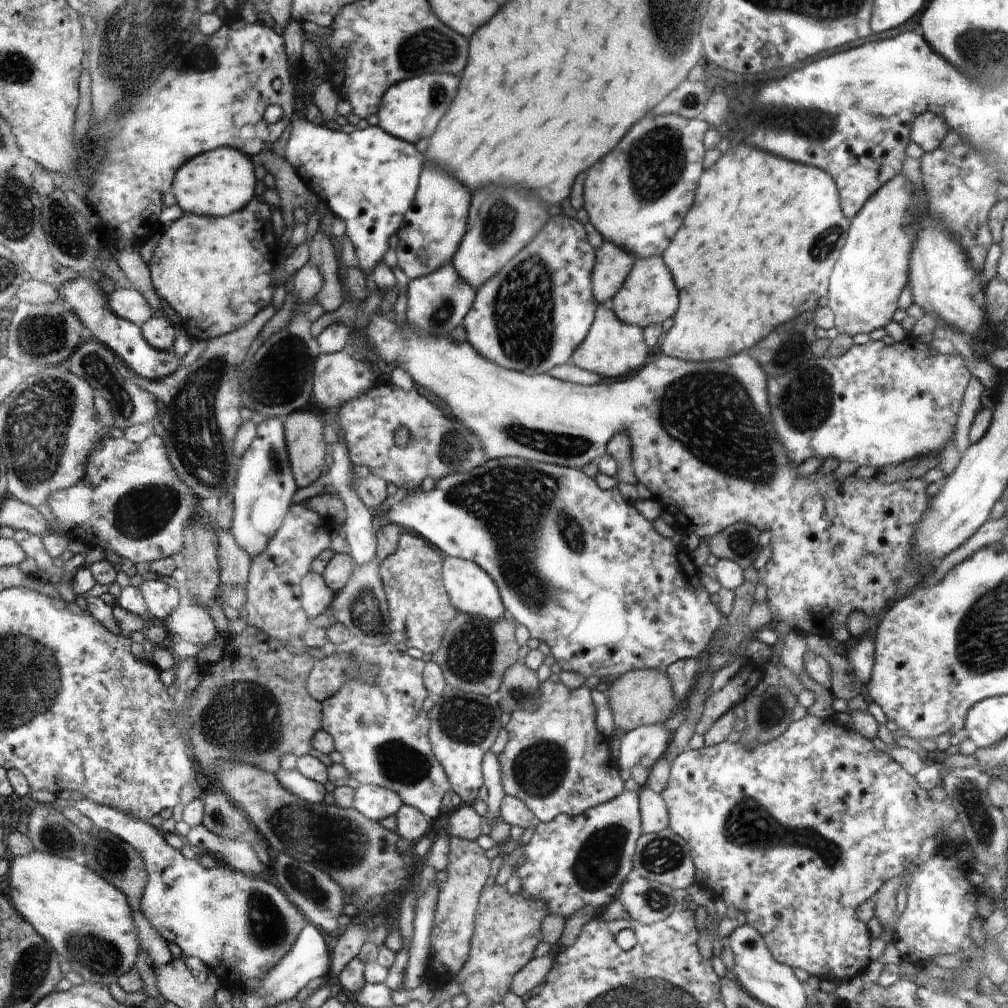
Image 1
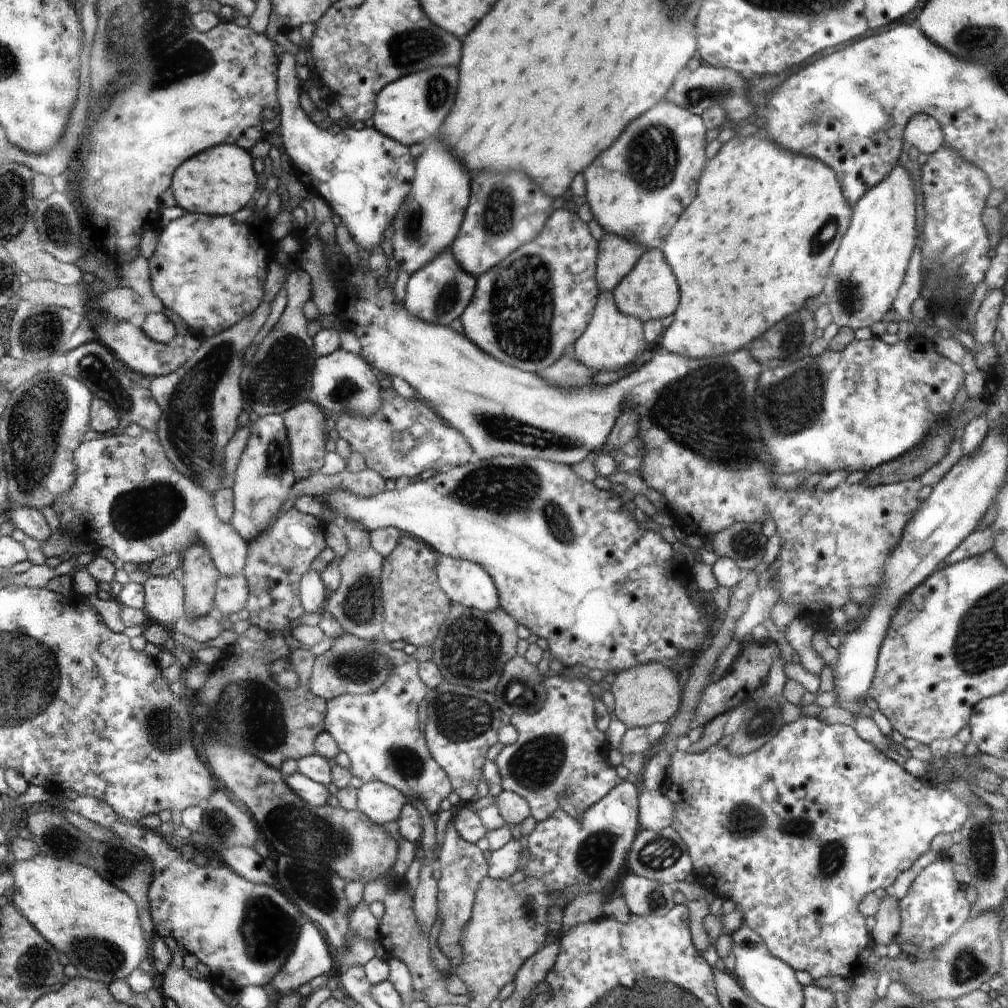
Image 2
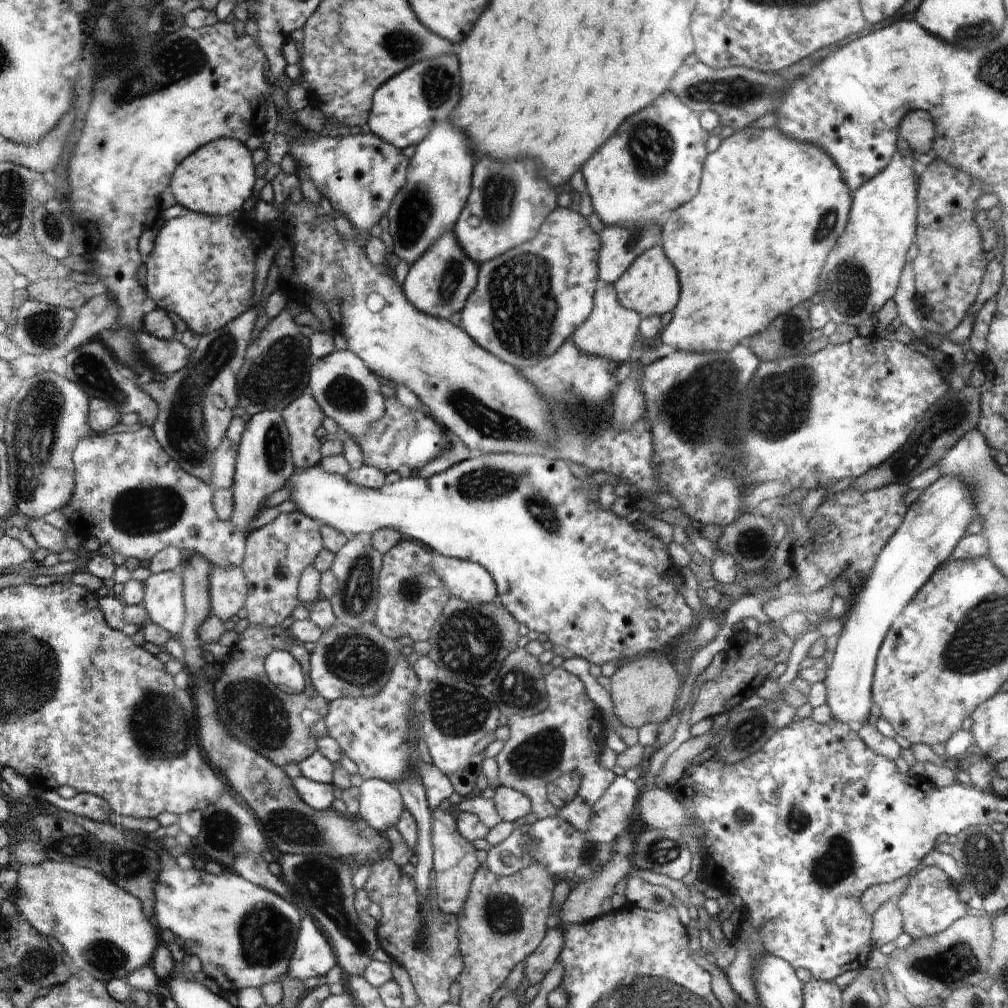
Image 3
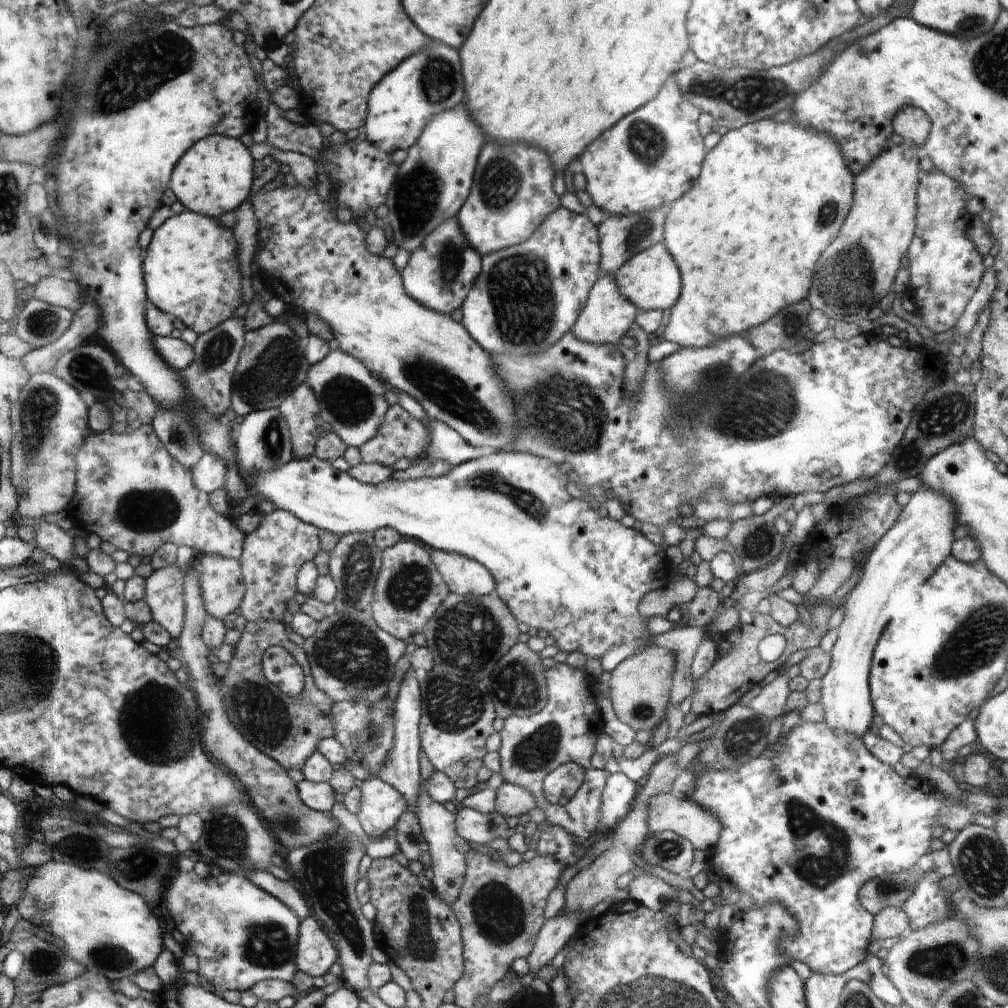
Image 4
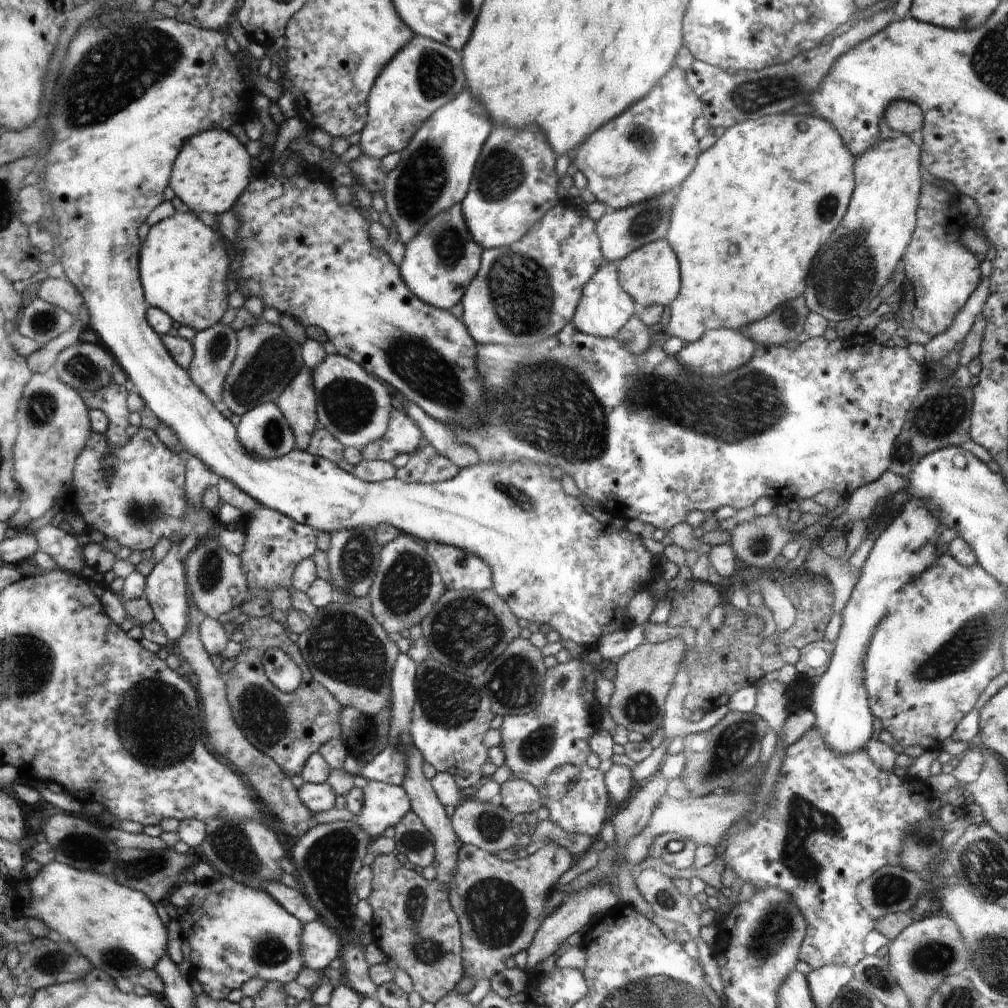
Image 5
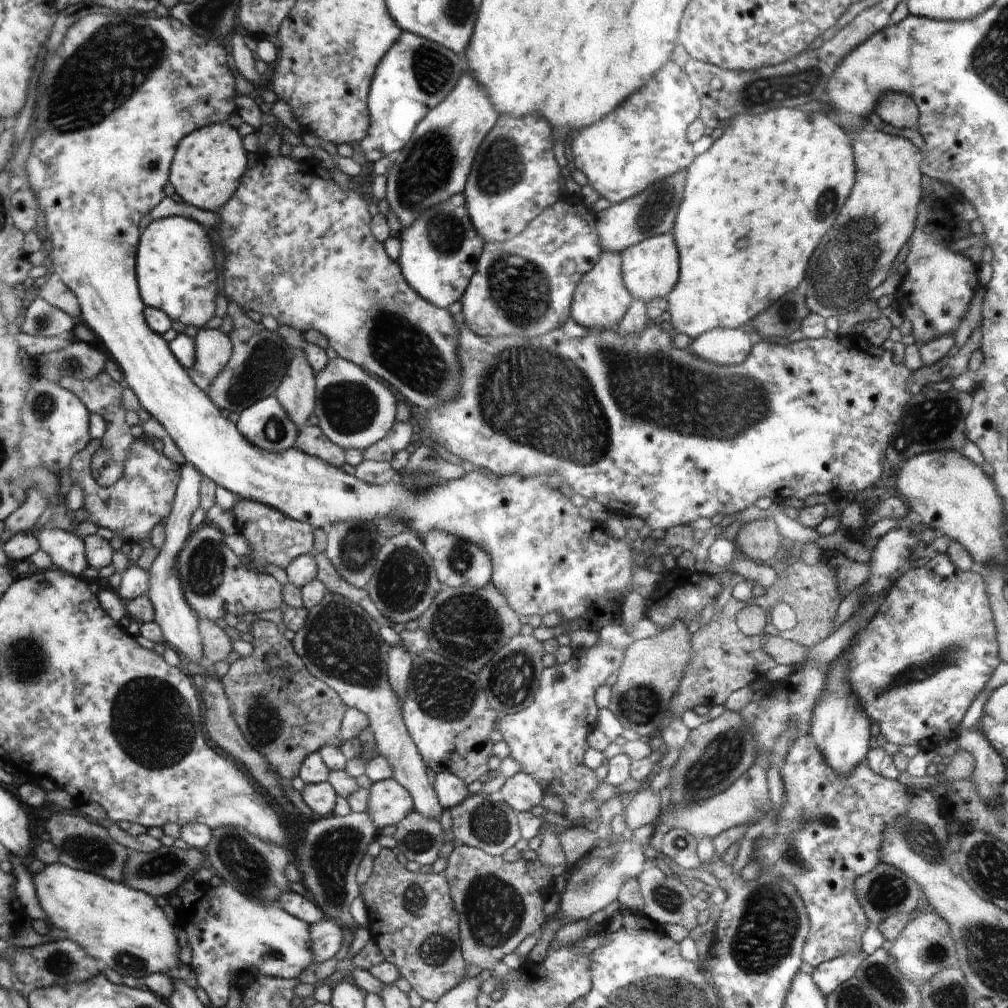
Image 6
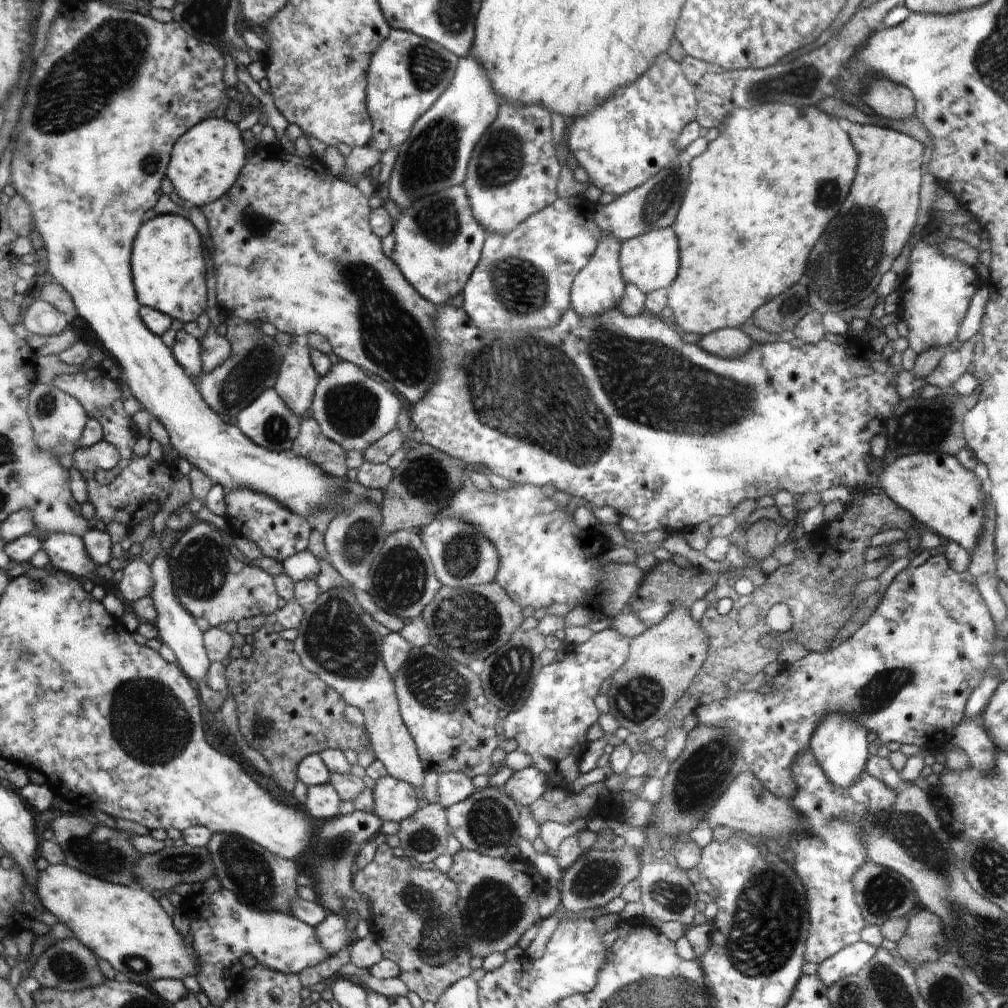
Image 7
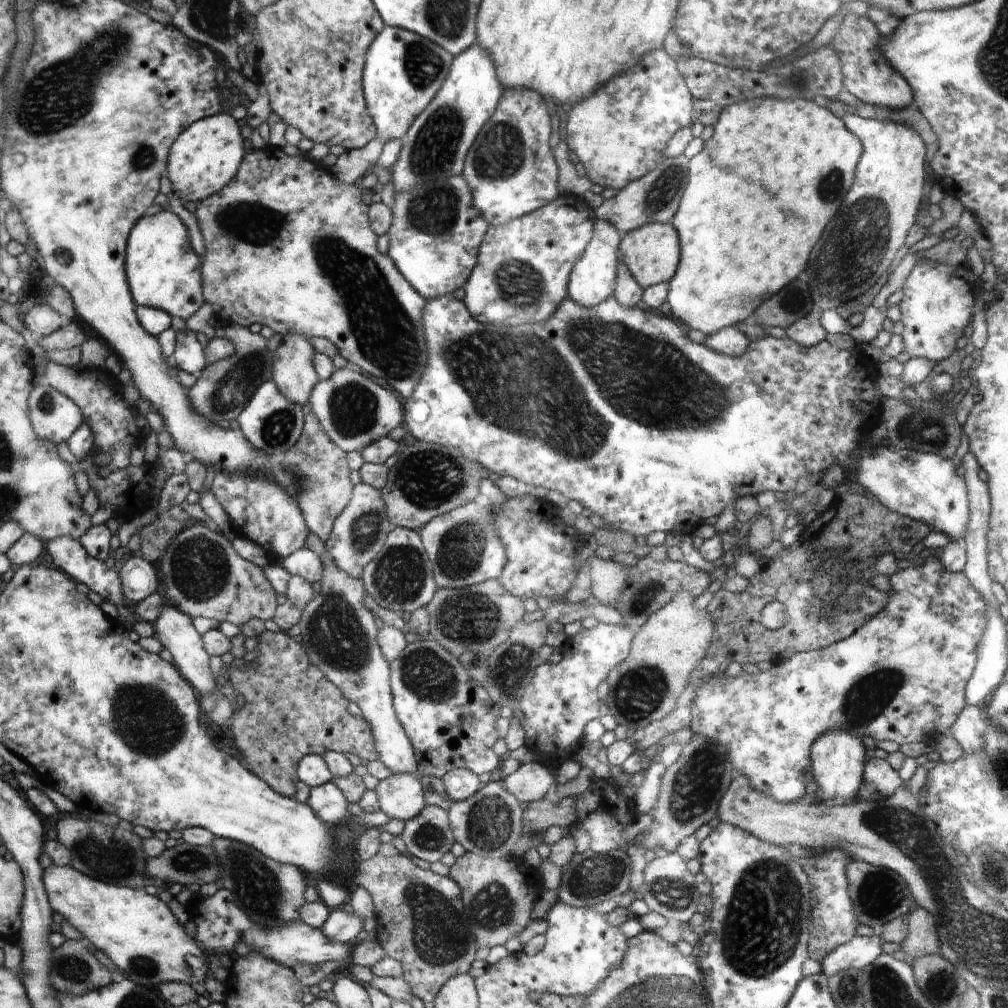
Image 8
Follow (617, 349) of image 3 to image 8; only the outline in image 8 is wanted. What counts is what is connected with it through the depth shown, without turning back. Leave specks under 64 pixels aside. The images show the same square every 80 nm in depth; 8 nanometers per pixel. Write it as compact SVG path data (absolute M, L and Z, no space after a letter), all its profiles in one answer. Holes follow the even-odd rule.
M595 220L592 240L585 248L584 254L572 268L568 281L568 298L585 307L593 307L610 299L617 289L619 259L617 252L621 235L605 221Z

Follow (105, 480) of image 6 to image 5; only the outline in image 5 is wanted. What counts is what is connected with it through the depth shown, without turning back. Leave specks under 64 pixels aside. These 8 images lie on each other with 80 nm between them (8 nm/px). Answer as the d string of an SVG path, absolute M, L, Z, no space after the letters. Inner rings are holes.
M110 382L107 387L99 391L76 391L83 398L85 404L91 409L100 409L106 413L109 425L105 435L112 448L123 445L130 437L126 435L130 408L126 407L128 392L125 385Z

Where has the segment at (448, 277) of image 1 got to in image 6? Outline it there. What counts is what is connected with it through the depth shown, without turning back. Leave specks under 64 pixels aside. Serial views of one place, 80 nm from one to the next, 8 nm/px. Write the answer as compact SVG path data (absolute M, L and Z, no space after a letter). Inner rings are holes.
M464 196L452 197L424 211L415 223L400 232L400 256L398 262L408 285L424 300L436 307L448 309L450 304L461 301L470 278L476 272L476 264L484 249L484 240L468 218Z

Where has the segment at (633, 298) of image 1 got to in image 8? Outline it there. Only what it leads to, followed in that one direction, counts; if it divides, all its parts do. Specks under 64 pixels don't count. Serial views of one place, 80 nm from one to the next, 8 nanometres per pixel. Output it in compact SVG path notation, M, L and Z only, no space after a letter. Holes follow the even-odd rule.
M671 221L644 225L621 237L617 258L628 268L629 274L643 289L660 283L668 283L679 265L680 241L678 233Z

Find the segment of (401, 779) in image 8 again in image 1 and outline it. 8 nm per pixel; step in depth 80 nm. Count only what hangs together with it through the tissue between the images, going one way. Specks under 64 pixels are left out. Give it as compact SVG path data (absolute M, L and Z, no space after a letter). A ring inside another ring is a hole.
M360 785L355 790L352 803L352 808L378 822L390 815L396 815L402 806L403 800L397 792L380 785Z

